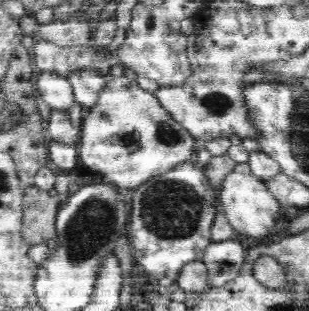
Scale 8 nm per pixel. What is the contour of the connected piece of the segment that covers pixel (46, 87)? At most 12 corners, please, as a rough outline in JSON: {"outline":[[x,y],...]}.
{"outline":[[42,71],[36,79],[52,110],[76,103],[68,77]]}

